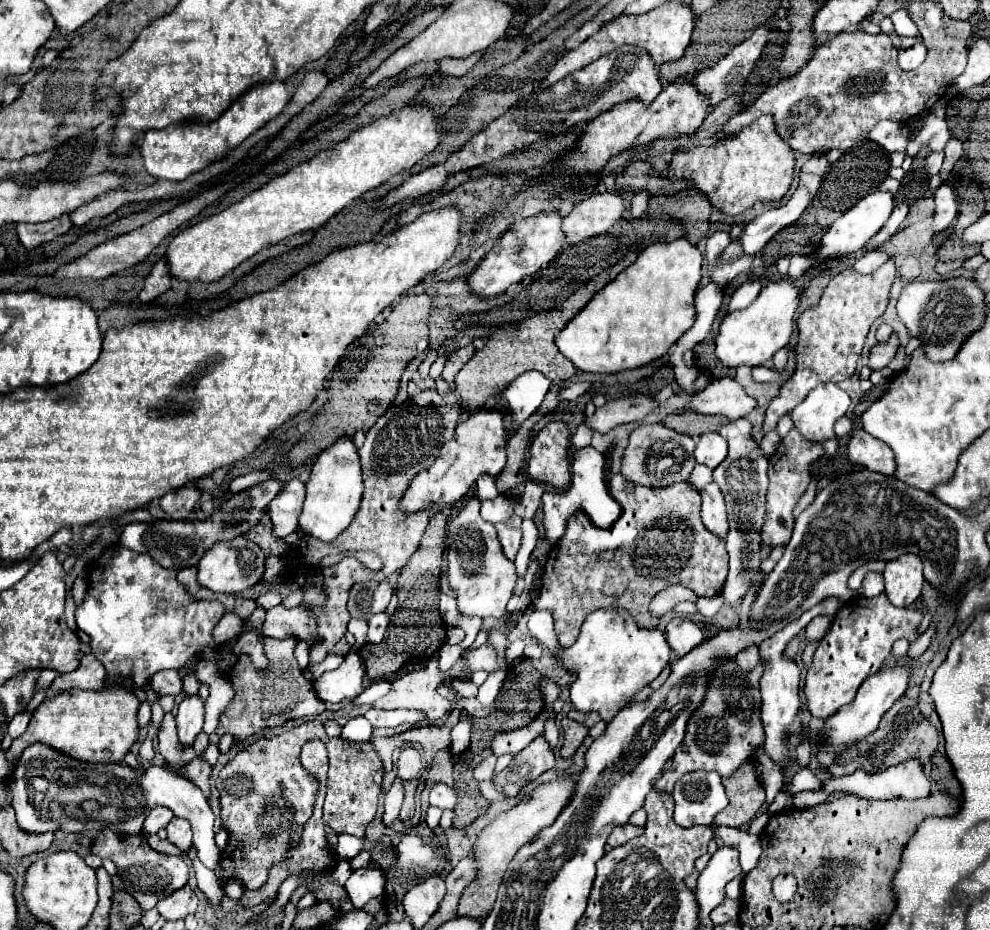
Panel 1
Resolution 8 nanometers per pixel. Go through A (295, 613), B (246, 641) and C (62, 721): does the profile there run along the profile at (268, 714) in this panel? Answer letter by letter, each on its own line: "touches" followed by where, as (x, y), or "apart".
A: touches (282, 638)
B: touches (253, 661)
C: apart

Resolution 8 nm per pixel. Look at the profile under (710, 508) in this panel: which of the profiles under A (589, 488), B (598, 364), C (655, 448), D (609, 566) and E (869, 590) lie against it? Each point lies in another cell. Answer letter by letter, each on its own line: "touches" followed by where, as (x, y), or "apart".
A: apart
B: apart
C: apart
D: touches (703, 522)
E: apart

